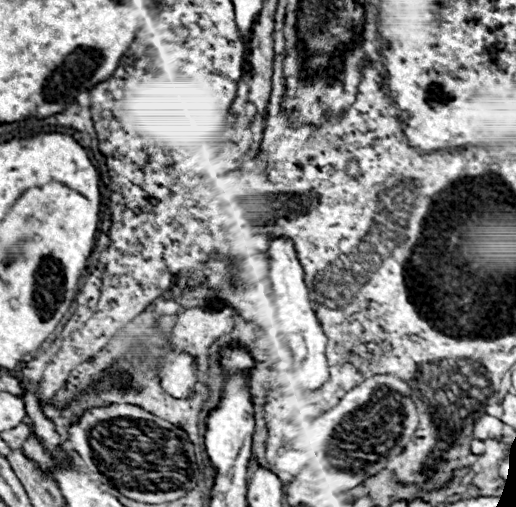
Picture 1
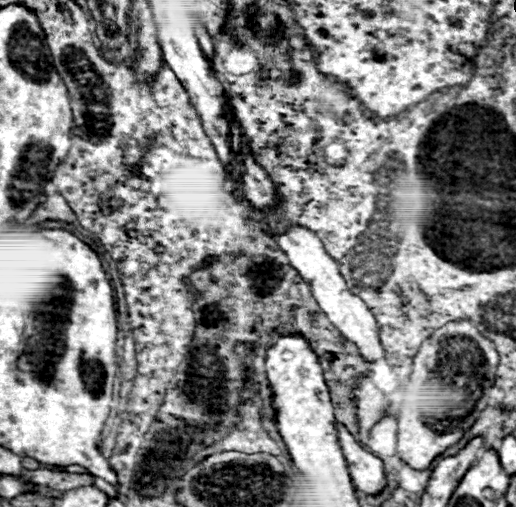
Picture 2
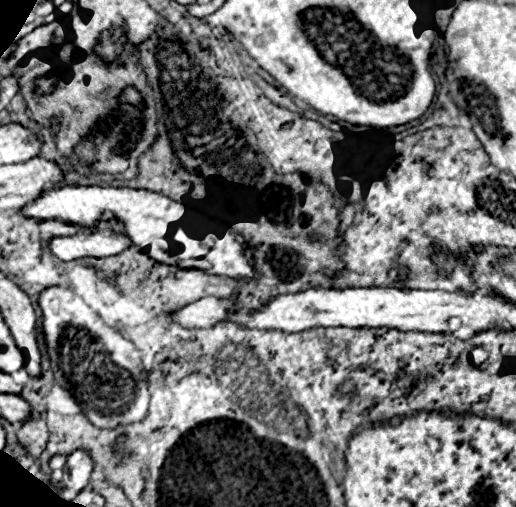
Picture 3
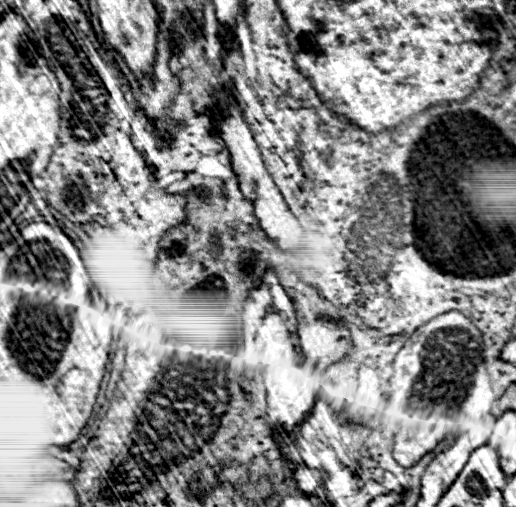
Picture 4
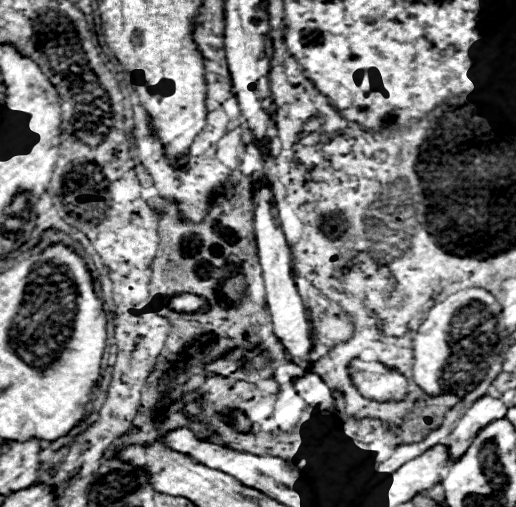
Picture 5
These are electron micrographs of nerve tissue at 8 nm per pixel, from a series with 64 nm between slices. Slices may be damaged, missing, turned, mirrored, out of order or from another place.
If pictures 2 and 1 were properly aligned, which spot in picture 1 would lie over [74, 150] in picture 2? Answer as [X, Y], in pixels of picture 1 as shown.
[115, 77]

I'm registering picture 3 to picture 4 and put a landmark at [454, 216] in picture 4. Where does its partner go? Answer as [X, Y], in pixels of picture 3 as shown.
[233, 466]

